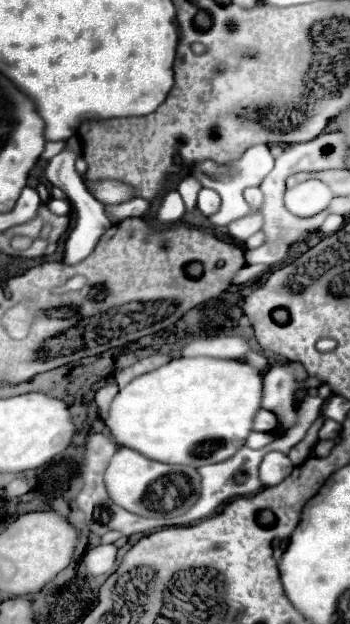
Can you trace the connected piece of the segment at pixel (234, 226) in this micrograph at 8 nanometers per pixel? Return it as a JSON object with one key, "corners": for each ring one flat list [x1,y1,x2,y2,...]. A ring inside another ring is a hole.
{"corners":[[255,205,255,211,247,219,239,219,231,223,231,237,235,241,245,241,247,237,251,237,261,229,261,219,263,219,261,211,257,211,257,205]]}

